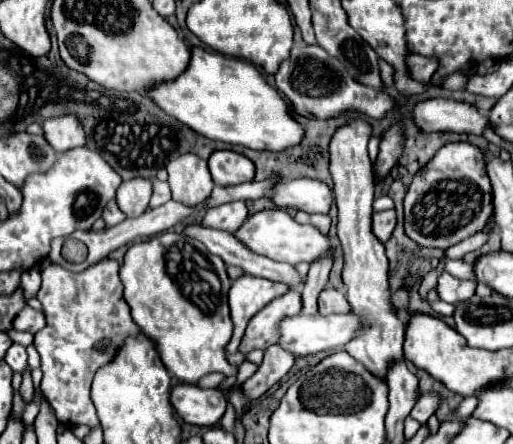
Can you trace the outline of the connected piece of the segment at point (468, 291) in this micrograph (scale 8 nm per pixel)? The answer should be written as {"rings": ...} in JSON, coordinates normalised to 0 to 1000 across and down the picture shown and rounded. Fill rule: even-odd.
{"rings":[[[867,610],[852,628],[852,660],[856,660],[860,678],[883,682],[883,687],[922,669],[926,664],[926,646],[930,646],[926,633],[891,628],[891,624],[883,624],[883,619],[867,615]]]}

